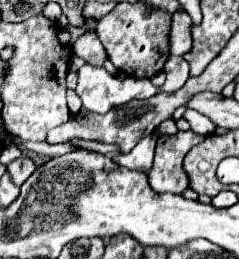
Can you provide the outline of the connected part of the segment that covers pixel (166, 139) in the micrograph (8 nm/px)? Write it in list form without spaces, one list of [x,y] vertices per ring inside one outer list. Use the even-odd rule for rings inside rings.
[[[193,130],[177,132],[173,136],[159,136],[155,146],[155,160],[147,172],[149,184],[155,192],[173,192],[181,194],[189,188],[189,178],[183,170],[185,154],[203,140],[205,136],[195,134]]]

